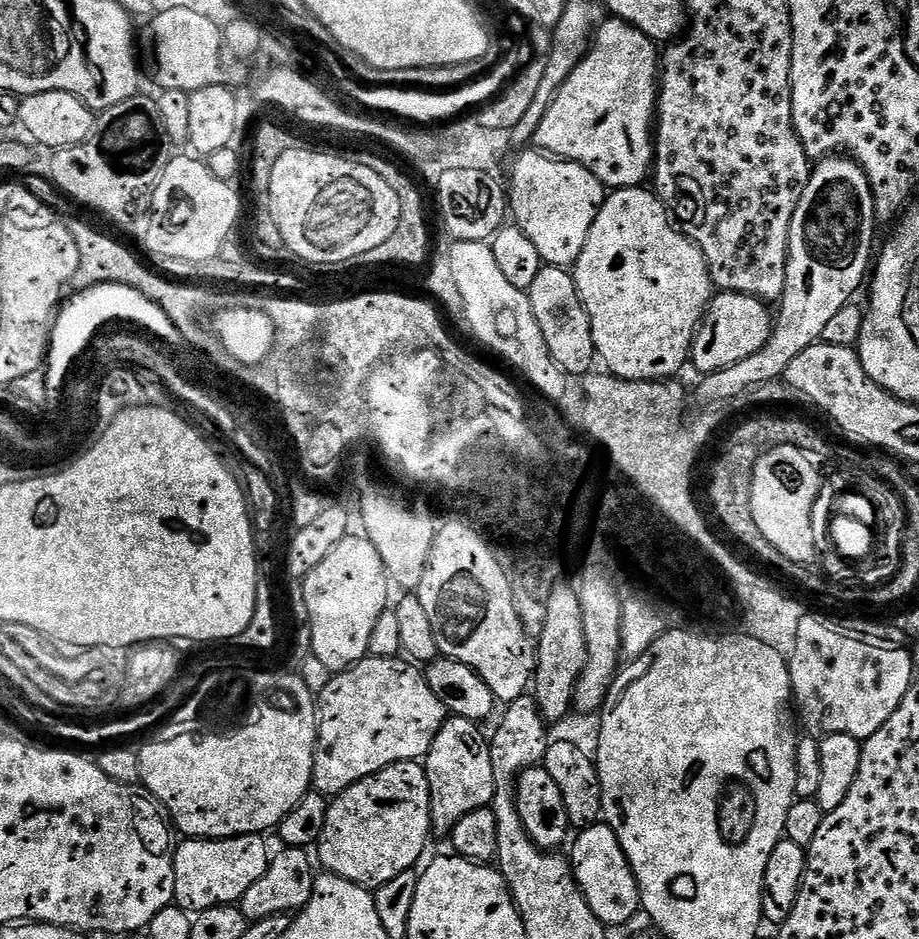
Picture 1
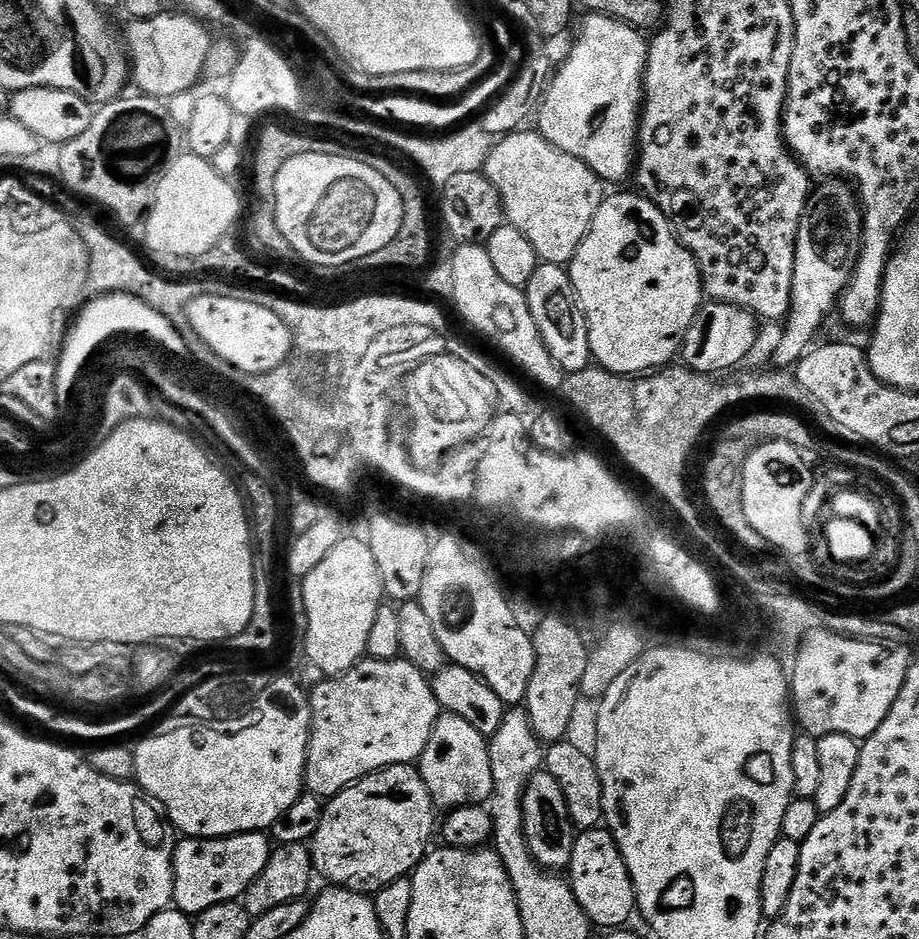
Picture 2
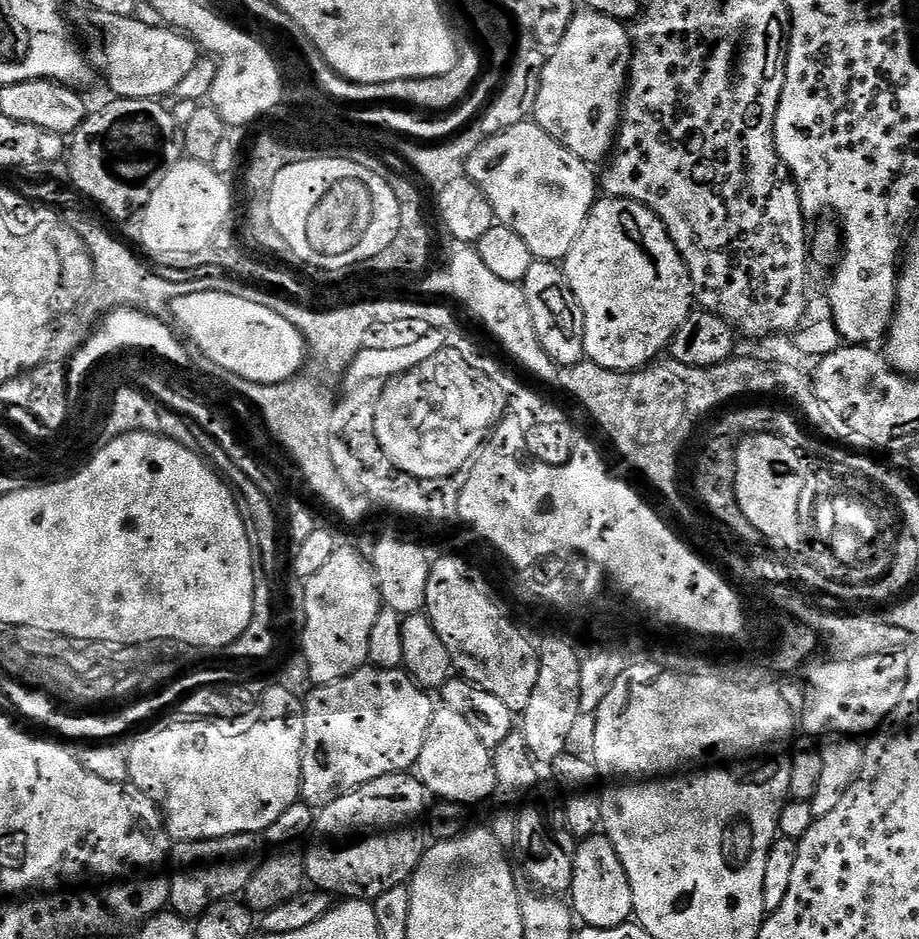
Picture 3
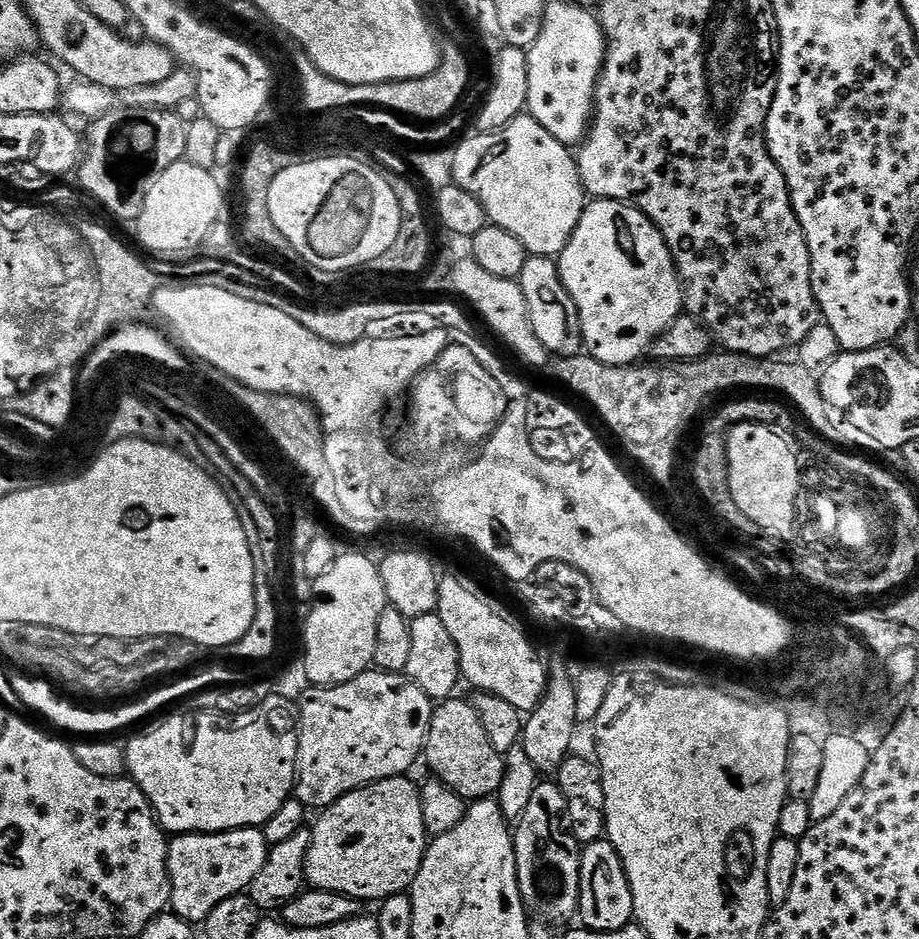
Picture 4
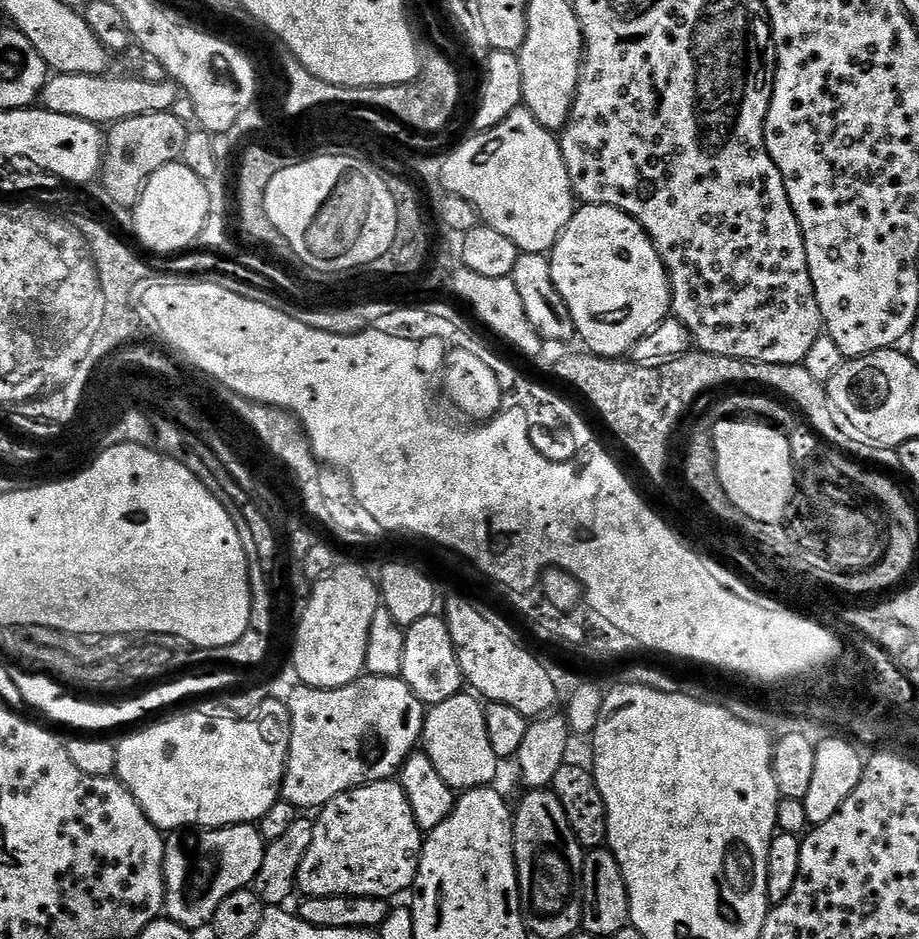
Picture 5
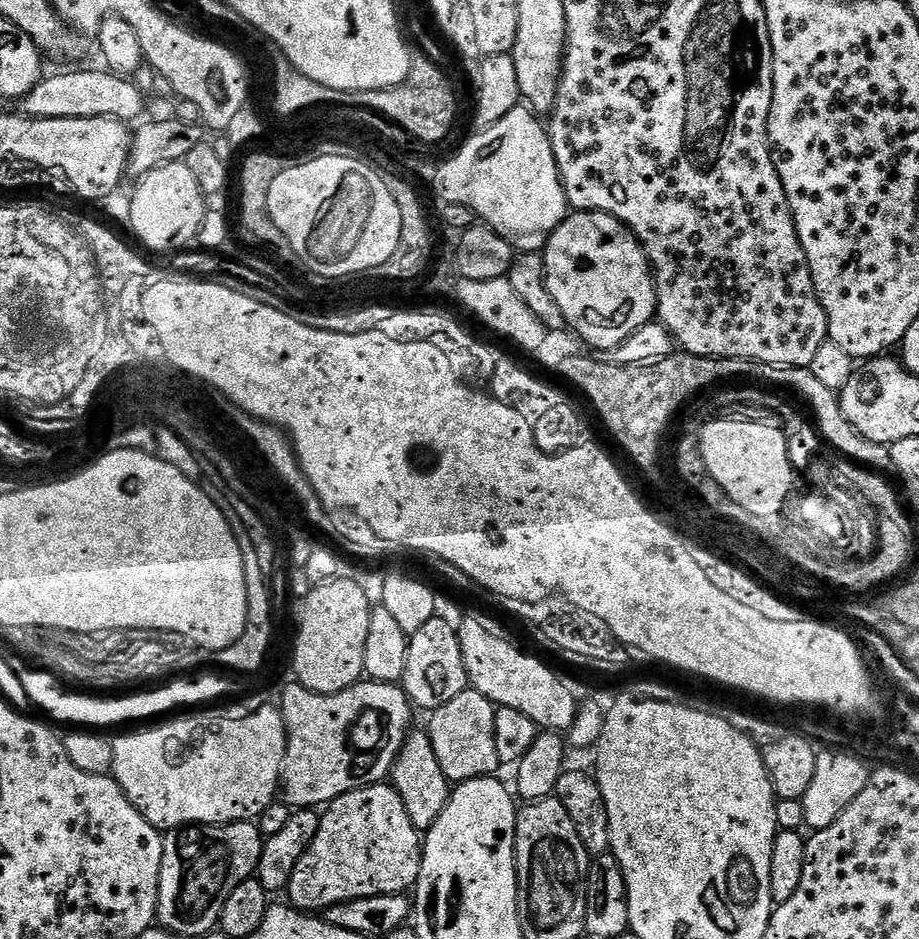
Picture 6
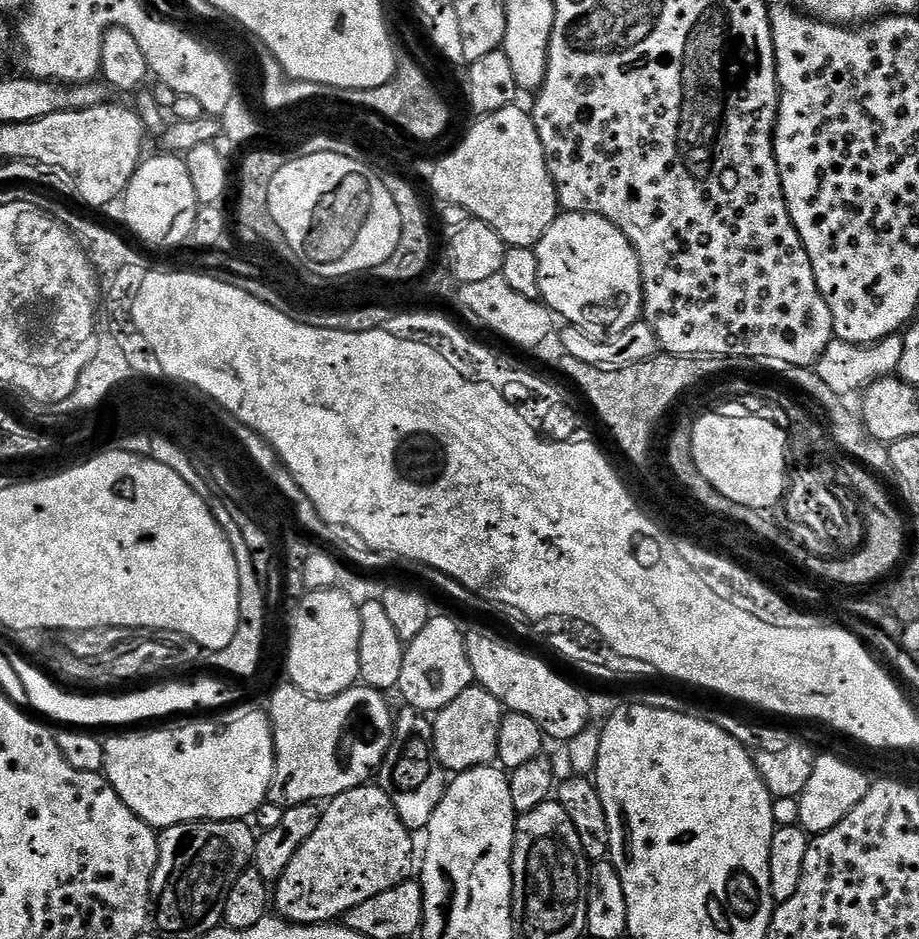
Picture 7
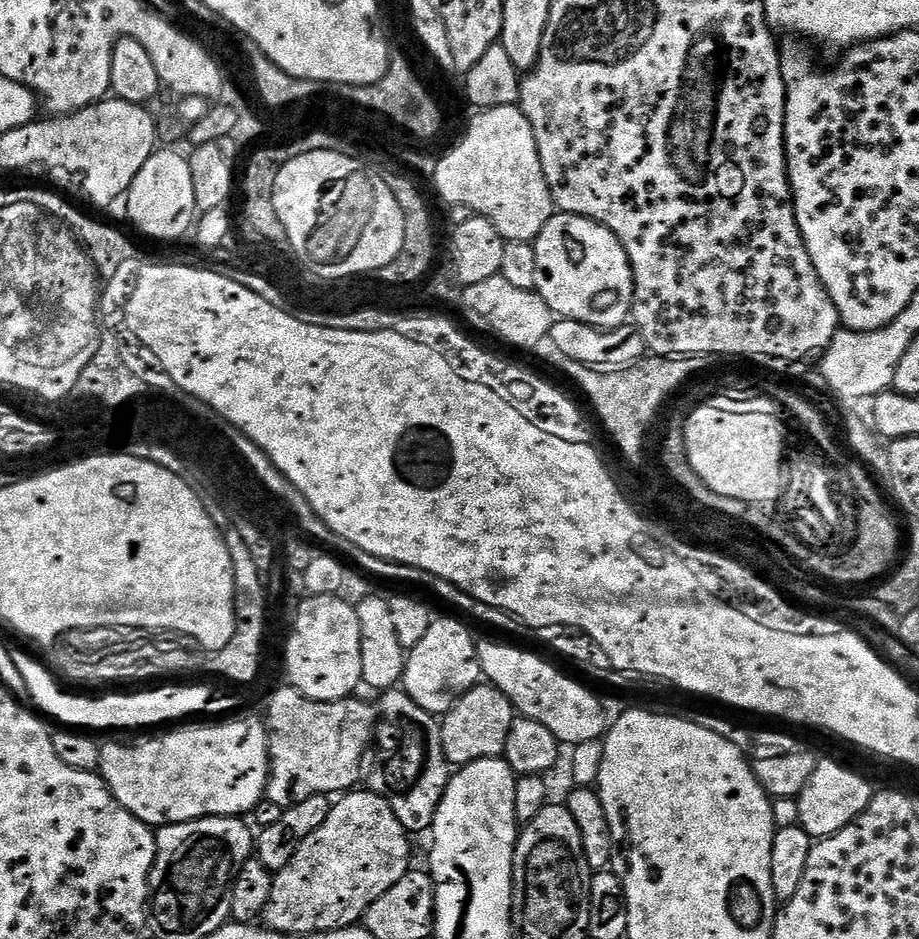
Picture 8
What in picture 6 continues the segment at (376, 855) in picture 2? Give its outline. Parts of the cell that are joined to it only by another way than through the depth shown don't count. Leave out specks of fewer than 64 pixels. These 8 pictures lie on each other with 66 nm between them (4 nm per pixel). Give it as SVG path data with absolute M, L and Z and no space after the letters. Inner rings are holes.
M391 783L355 788L327 805L320 818L318 834L314 834L314 842L310 842L306 854L302 854L302 860L298 866L294 866L294 874L286 889L286 900L291 907L299 908L302 912L320 914L325 908L354 898L404 894L415 889L423 857L421 829L414 826L402 798Z

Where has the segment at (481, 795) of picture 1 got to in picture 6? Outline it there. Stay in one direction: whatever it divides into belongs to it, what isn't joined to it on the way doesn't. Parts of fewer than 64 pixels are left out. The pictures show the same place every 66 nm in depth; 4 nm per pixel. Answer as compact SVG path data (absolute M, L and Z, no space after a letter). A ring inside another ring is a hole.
M473 688L464 689L462 694L450 698L446 706L435 709L426 725L430 742L434 746L434 758L442 766L442 774L453 784L464 784L474 778L491 776L501 771L498 758L498 742L494 742L494 718L497 705L490 698L478 694Z

